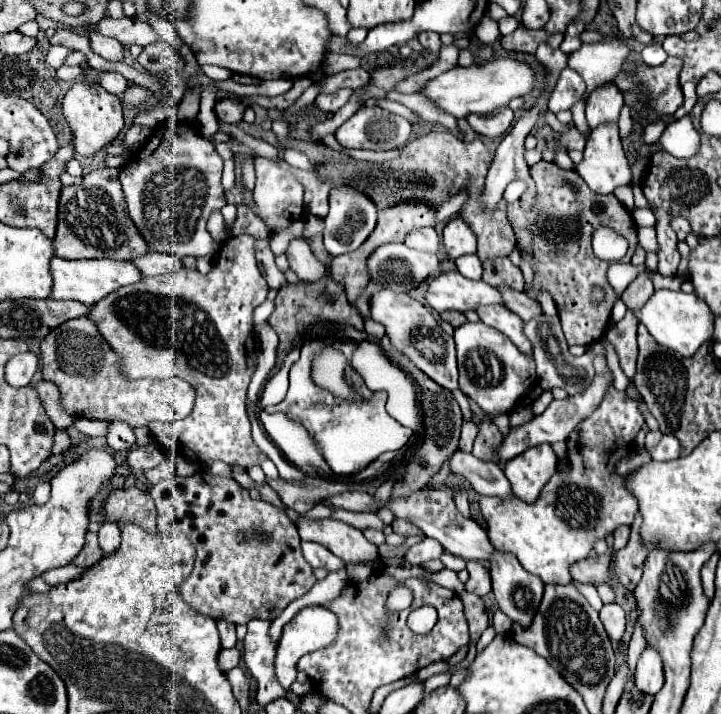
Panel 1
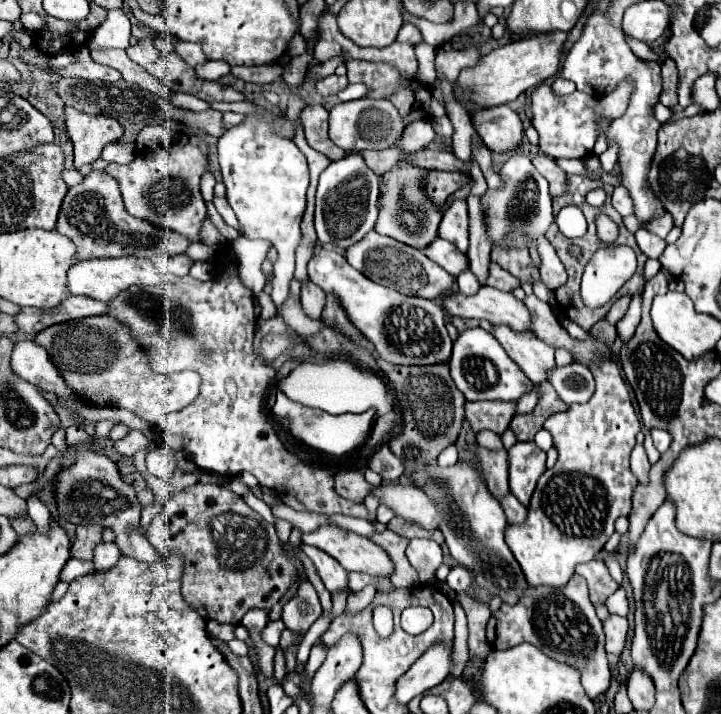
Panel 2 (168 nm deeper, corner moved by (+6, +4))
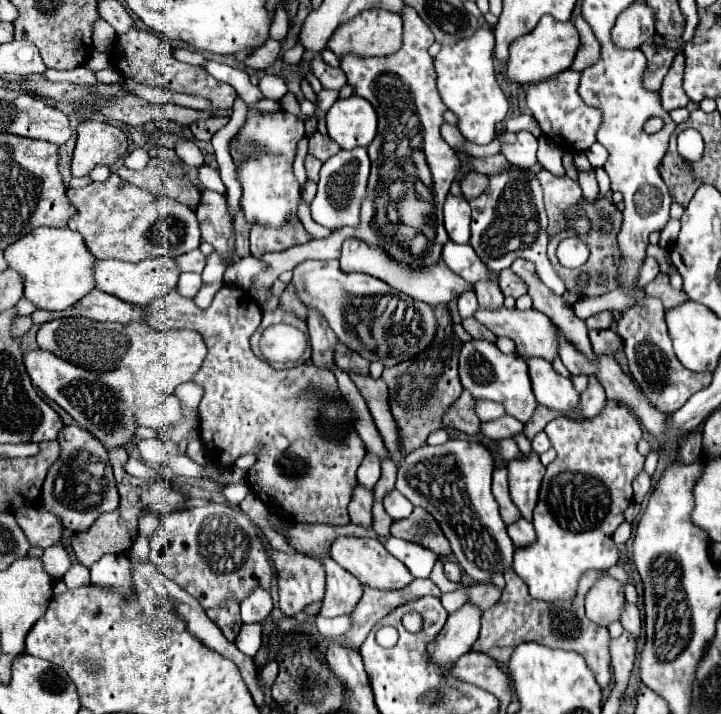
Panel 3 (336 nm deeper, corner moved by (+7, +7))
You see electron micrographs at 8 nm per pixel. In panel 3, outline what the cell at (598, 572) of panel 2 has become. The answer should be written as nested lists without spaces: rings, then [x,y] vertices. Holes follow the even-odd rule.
[[[604,575],[586,597],[586,615],[596,625],[608,627],[612,621],[620,621],[624,605],[624,587],[616,579]]]

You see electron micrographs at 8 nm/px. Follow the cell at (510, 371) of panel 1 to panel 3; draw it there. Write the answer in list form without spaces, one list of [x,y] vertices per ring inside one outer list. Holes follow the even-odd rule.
[[[472,339],[462,345],[460,351],[460,381],[462,387],[472,393],[472,397],[482,397],[504,405],[506,413],[522,423],[528,423],[538,407],[538,401],[530,387],[528,365],[520,355],[504,355],[494,343],[484,339]]]

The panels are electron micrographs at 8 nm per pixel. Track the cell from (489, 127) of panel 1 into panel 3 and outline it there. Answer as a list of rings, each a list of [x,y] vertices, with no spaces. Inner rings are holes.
[[[520,131],[516,143],[502,147],[502,155],[514,167],[520,167],[520,169],[532,169],[538,163],[536,151],[538,151],[538,139],[528,131]]]

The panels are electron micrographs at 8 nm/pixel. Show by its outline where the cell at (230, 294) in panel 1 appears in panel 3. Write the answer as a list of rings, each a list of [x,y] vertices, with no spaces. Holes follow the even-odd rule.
[[[224,285],[212,305],[208,309],[200,309],[194,305],[192,299],[178,295],[178,291],[170,291],[164,297],[156,299],[154,303],[144,307],[150,317],[146,319],[154,329],[194,329],[198,331],[208,347],[208,355],[204,365],[194,375],[204,387],[204,397],[200,401],[200,435],[202,443],[210,453],[212,463],[222,467],[232,467],[236,457],[242,453],[256,453],[258,445],[262,445],[262,455],[248,471],[248,485],[250,489],[264,501],[272,515],[288,519],[292,523],[328,523],[328,525],[346,525],[350,523],[348,517],[348,503],[352,499],[356,481],[356,471],[366,455],[364,441],[358,437],[356,431],[344,435],[344,439],[334,439],[324,433],[320,425],[322,409],[330,401],[338,401],[338,383],[334,373],[324,373],[322,369],[314,367],[312,363],[294,367],[294,369],[274,369],[264,359],[258,359],[252,353],[250,337],[258,329],[262,321],[260,305],[248,297],[246,291],[240,287]]]

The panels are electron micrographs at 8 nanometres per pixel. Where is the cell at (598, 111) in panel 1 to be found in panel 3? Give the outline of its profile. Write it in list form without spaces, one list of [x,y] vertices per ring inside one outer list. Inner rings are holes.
[[[594,143],[594,145],[586,151],[586,157],[588,157],[588,161],[590,161],[592,167],[602,167],[602,165],[606,163],[606,159],[608,159],[608,151],[606,151],[600,143]]]

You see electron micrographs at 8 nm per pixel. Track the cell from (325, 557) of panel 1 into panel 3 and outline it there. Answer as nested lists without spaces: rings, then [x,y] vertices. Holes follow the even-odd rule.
[[[326,557],[322,565],[326,569],[326,597],[322,601],[320,615],[338,617],[354,613],[354,605],[358,605],[358,597],[362,597],[362,583],[338,567],[330,557]]]

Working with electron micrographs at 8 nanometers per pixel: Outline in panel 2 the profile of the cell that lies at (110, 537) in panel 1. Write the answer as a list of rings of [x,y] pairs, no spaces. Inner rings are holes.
[[[101,542],[95,546],[95,556],[93,556],[93,564],[95,564],[95,570],[107,570],[107,568],[113,568],[119,560],[121,552],[117,548],[115,542]]]

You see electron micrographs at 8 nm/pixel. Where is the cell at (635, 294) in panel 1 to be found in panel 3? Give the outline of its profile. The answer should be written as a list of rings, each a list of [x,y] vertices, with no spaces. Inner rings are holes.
[[[602,311],[602,313],[586,319],[588,329],[610,329],[612,323],[614,323],[614,315],[610,311]]]

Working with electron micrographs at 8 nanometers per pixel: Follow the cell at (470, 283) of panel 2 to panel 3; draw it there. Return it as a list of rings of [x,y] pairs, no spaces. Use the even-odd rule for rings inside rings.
[[[474,291],[462,293],[462,295],[460,295],[460,299],[458,299],[458,311],[460,311],[460,317],[462,317],[462,319],[474,317],[476,309],[478,309],[478,303],[476,303],[476,293],[474,293]]]

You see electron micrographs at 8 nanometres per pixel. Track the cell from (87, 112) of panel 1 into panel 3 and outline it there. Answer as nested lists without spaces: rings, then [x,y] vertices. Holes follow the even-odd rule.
[[[84,121],[78,125],[78,139],[72,157],[72,177],[88,175],[96,165],[112,167],[128,151],[126,135],[108,123]]]

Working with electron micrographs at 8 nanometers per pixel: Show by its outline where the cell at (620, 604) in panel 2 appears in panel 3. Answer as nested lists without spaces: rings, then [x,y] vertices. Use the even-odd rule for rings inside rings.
[[[632,603],[626,605],[620,623],[622,623],[622,627],[624,627],[626,631],[630,631],[630,635],[634,635],[636,639],[640,637],[640,627],[642,627],[642,623],[640,623],[640,611],[638,611],[636,605],[632,605]]]

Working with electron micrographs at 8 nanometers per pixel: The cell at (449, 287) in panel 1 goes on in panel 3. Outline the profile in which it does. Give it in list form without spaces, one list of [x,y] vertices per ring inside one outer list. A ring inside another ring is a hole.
[[[500,307],[498,311],[488,311],[488,309],[478,309],[474,315],[482,325],[486,325],[494,335],[498,337],[508,337],[516,343],[516,353],[524,359],[532,359],[532,357],[542,357],[546,361],[554,361],[558,357],[558,331],[552,325],[552,321],[534,309],[528,311],[520,311],[520,309],[506,309]]]

